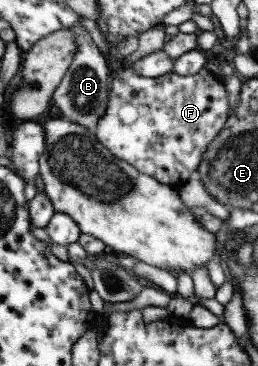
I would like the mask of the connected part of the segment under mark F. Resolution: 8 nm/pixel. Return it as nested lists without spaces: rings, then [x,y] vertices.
[[[206,66],[192,76],[180,76],[174,71],[160,78],[139,77],[134,69],[126,68],[112,81],[108,108],[98,121],[95,137],[112,155],[126,161],[140,173],[155,177],[160,183],[178,186],[198,169],[208,145],[225,129],[228,99],[224,83]]]

